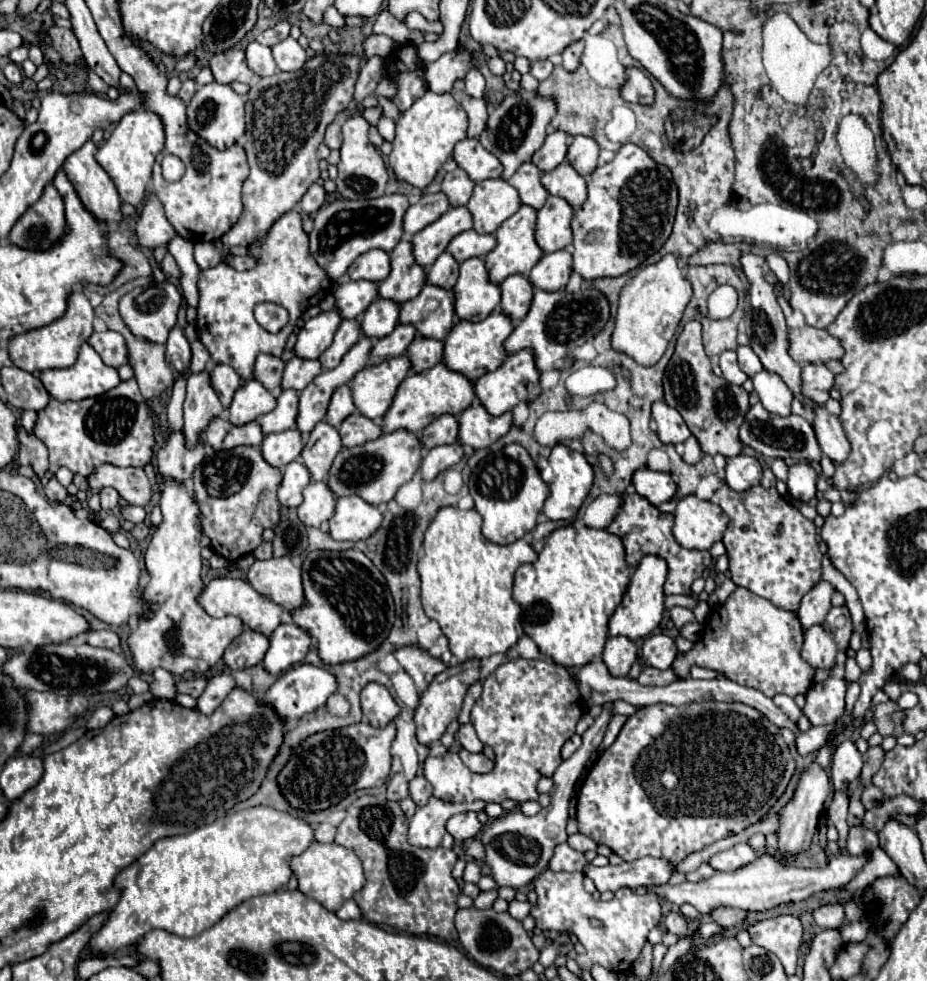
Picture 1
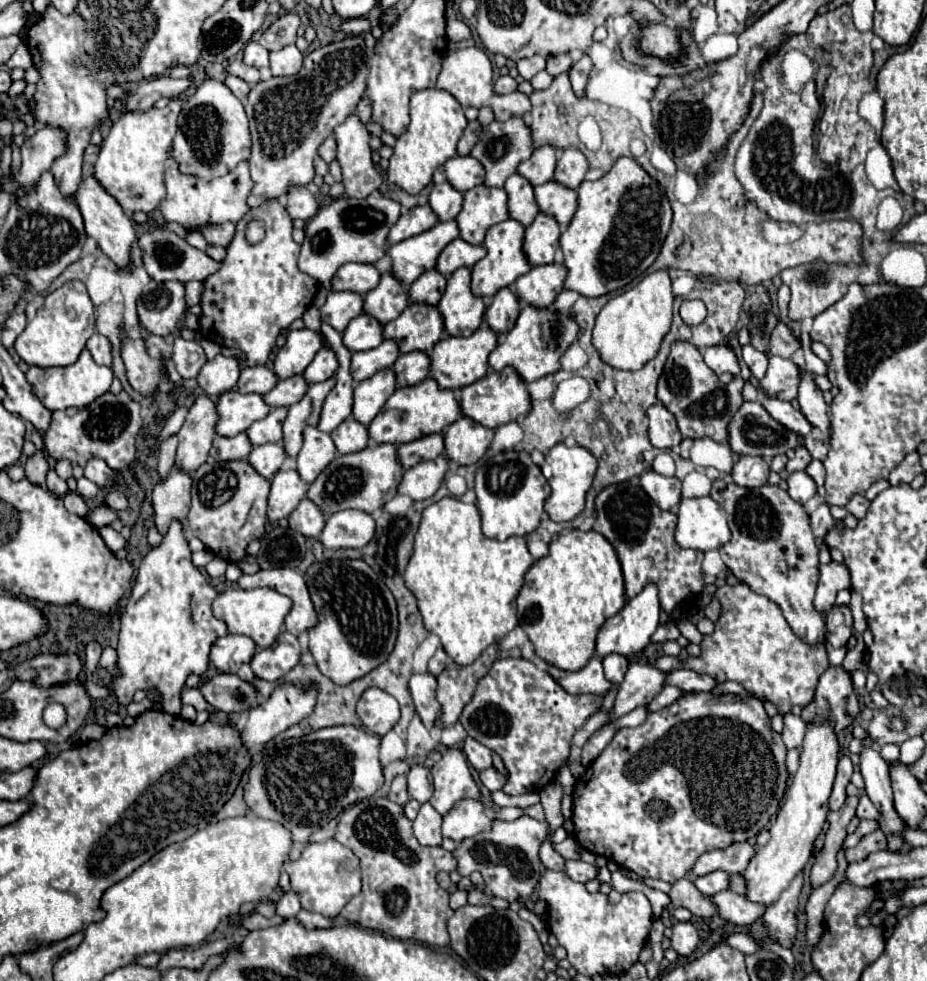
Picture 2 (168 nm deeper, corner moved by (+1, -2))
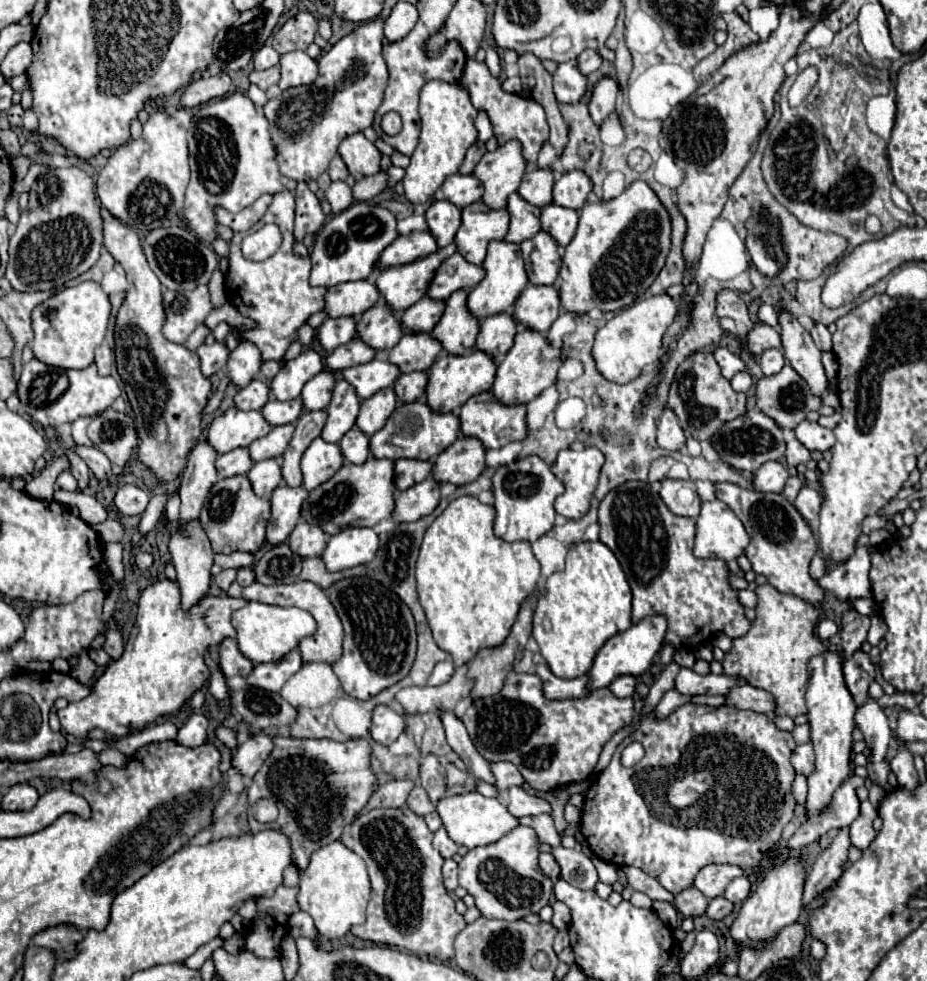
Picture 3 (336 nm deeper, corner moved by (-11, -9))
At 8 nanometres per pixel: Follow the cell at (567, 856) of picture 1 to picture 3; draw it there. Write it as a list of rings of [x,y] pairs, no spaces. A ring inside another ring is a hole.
[[[539,854],[539,868],[543,870],[543,874],[547,874],[551,880],[557,880],[559,876],[559,866],[555,862],[555,858],[551,854]]]

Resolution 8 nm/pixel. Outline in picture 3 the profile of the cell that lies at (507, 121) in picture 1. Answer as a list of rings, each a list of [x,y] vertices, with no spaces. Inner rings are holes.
[[[507,142],[495,152],[487,152],[473,170],[473,176],[483,184],[483,202],[491,210],[507,206],[507,196],[517,192],[525,172],[525,158],[519,142]]]

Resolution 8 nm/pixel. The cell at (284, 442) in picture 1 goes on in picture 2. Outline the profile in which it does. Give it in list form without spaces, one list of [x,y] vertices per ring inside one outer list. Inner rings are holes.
[[[265,443],[265,445],[259,445],[259,447],[253,447],[253,451],[249,453],[249,463],[267,479],[271,479],[279,469],[281,465],[285,463],[287,459],[287,453],[283,449],[281,443]]]

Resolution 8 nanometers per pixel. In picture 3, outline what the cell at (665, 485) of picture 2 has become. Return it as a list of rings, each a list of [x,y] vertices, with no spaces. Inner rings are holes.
[[[663,480],[659,496],[667,504],[667,508],[677,516],[697,518],[701,500],[697,494],[697,486],[691,480]]]

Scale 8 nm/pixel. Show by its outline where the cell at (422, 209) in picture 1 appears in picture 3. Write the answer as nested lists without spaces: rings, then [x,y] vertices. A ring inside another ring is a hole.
[[[411,232],[409,236],[399,236],[383,250],[381,258],[377,260],[377,270],[411,264],[433,252],[437,252],[437,242],[433,242],[429,232]]]

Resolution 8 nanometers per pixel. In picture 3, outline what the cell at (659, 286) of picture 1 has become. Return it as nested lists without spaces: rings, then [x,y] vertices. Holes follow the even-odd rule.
[[[659,294],[641,300],[621,310],[617,316],[613,316],[603,328],[597,330],[591,350],[599,374],[613,384],[625,384],[637,378],[645,366],[655,366],[661,360],[663,334],[673,322],[675,314],[677,314],[677,302],[667,294]]]

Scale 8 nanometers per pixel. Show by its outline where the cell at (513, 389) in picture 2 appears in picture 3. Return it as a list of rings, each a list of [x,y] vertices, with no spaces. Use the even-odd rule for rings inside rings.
[[[491,392],[477,394],[469,398],[461,410],[459,410],[459,420],[461,420],[461,432],[467,438],[479,438],[485,446],[485,450],[491,448],[501,448],[509,442],[525,440],[527,436],[527,426],[525,426],[525,406],[501,406]]]

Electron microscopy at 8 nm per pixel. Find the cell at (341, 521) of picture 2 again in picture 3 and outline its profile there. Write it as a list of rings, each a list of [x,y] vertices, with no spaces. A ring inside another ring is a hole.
[[[345,528],[329,538],[323,552],[323,562],[329,572],[355,568],[375,558],[379,538],[371,528]]]

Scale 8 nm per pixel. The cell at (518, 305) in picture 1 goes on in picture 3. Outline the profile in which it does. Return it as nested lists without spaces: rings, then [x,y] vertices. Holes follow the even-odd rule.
[[[495,314],[481,320],[475,346],[477,350],[489,354],[499,364],[503,356],[509,352],[509,346],[513,346],[515,334],[517,334],[517,324],[513,322],[513,316]]]

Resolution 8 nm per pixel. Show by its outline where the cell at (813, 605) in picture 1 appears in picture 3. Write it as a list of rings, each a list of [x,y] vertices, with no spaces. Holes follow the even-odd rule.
[[[859,546],[855,556],[837,566],[837,570],[827,572],[819,586],[833,590],[833,594],[841,600],[853,598],[871,598],[871,582],[869,582],[869,546]]]

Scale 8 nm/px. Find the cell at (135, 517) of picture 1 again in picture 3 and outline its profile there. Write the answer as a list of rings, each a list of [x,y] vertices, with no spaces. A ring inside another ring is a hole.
[[[57,490],[53,494],[53,500],[59,502],[61,506],[77,506],[79,512],[81,512],[81,520],[87,522],[89,526],[95,526],[103,520],[107,520],[107,512],[105,508],[93,498],[93,496],[87,496],[85,492],[81,490],[75,490],[75,492],[67,492],[67,490]]]

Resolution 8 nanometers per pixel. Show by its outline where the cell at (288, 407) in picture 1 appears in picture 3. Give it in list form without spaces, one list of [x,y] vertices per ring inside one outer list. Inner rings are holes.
[[[293,424],[275,426],[265,438],[259,438],[257,442],[253,442],[249,446],[251,460],[261,462],[261,460],[269,460],[269,458],[279,458],[285,452],[285,448],[289,446],[293,430],[295,430]]]

